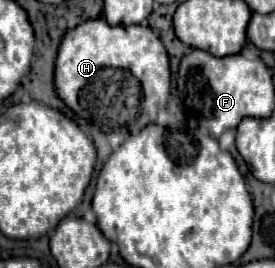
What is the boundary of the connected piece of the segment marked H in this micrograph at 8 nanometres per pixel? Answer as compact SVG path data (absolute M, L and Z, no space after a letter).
M103 17L87 19L75 29L67 31L59 55L55 61L55 87L59 97L83 119L93 123L103 131L123 129L127 133L137 133L145 125L153 123L159 109L167 105L171 91L171 69L169 55L159 35L151 27L143 25L109 25Z

